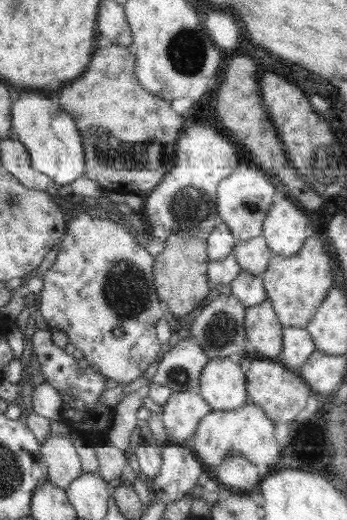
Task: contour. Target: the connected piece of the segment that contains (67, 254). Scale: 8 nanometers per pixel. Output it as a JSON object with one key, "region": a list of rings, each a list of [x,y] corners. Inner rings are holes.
{"region":[[[94,213],[88,215],[78,214],[73,221],[69,222],[68,233],[60,242],[61,247],[57,253],[56,261],[54,264],[44,272],[44,288],[39,293],[40,295],[40,312],[47,321],[50,331],[63,330],[69,335],[69,343],[71,343],[77,350],[80,350],[85,357],[85,360],[102,375],[105,375],[108,379],[113,379],[119,384],[133,383],[135,379],[139,379],[145,375],[145,371],[151,367],[151,363],[158,360],[159,353],[161,353],[161,340],[157,335],[157,323],[163,320],[163,315],[167,310],[165,303],[163,303],[161,297],[159,297],[157,287],[153,283],[153,255],[145,249],[145,245],[141,247],[141,241],[137,241],[137,237],[127,233],[123,226],[119,223],[115,223],[111,219],[104,218],[103,215],[95,215]],[[115,329],[123,329],[125,333],[121,336],[115,335]]]}

